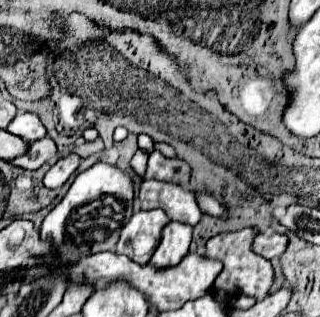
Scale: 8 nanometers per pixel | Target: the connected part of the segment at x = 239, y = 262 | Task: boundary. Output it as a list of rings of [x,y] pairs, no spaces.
[[[244,227],[236,233],[224,233],[224,235],[216,235],[212,237],[208,243],[206,243],[206,249],[204,249],[204,255],[210,257],[210,259],[218,259],[224,263],[224,269],[222,273],[218,275],[216,283],[214,283],[214,289],[224,289],[226,293],[230,293],[232,297],[238,297],[240,293],[244,295],[250,295],[254,297],[256,301],[264,299],[266,293],[270,291],[272,287],[272,281],[274,281],[274,271],[272,271],[272,265],[268,259],[256,255],[250,245],[254,241],[256,233],[250,229],[250,227]]]

